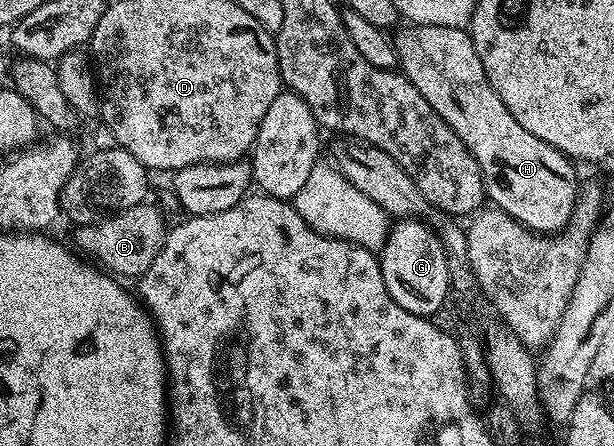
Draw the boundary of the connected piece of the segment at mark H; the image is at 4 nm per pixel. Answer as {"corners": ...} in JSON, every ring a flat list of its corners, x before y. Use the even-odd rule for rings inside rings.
{"corners":[[406,23,402,26,404,26,403,29,398,34,395,32,392,37,398,56,397,68,403,77,410,80,412,87,416,87,416,91,420,91,420,95,424,95,424,99,428,99,428,107,432,107,432,111,436,111,436,115,440,115,440,119,444,119,444,123,448,123,448,127,452,127,452,131,456,131,456,135,462,140,464,147,474,156,482,172,482,182,486,188,489,204,493,208,504,210,508,216,519,221,525,229,531,229,533,233,553,235,565,229,574,210,574,200,577,199,580,192,580,180,578,181,578,173,574,170,577,168,572,164,570,158,562,154,556,147,544,143,544,139,536,139,536,135,524,131,524,127,520,127,520,123,516,123,516,115,512,115,512,111,508,111,508,107,504,107,504,99,500,99,500,95,496,95,492,83,488,83,488,75,484,75,484,63,480,63,480,55,476,55,476,47,472,43,469,32,456,27,436,27,435,25,415,25,413,23]]}

